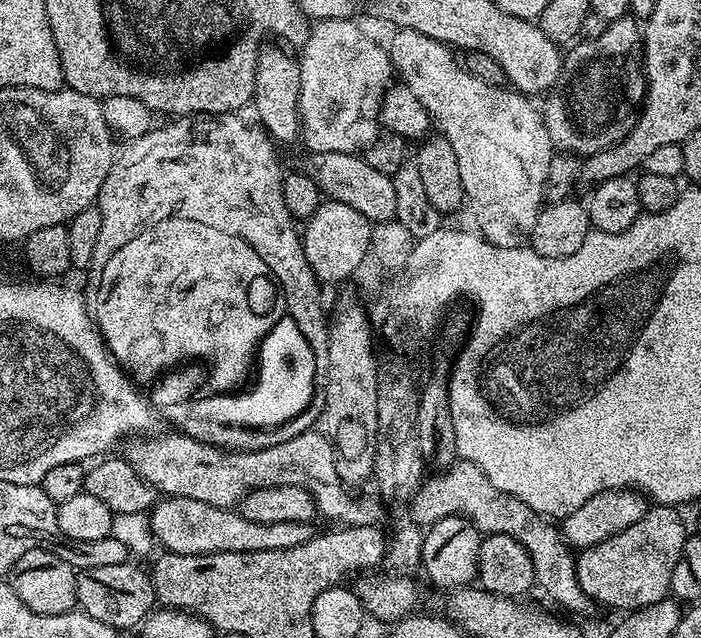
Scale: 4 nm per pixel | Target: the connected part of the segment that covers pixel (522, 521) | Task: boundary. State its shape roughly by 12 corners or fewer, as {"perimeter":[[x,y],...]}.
{"perimeter":[[457,459],[422,484],[429,521],[461,516],[484,536],[521,542],[531,597],[582,614],[561,531]]}

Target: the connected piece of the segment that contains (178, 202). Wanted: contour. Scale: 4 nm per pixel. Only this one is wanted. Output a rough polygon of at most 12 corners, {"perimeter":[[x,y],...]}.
{"perimeter":[[154,126],[113,159],[92,264],[176,215],[322,296],[265,129]]}

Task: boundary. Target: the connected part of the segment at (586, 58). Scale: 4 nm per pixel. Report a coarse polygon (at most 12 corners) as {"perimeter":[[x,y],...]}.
{"perimeter":[[631,15],[573,43],[543,97],[553,147],[619,144],[645,91]]}

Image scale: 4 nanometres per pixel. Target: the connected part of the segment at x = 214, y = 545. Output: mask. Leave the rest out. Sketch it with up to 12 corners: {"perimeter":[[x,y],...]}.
{"perimeter":[[194,498],[151,509],[174,554],[290,550],[312,522],[250,522]]}

